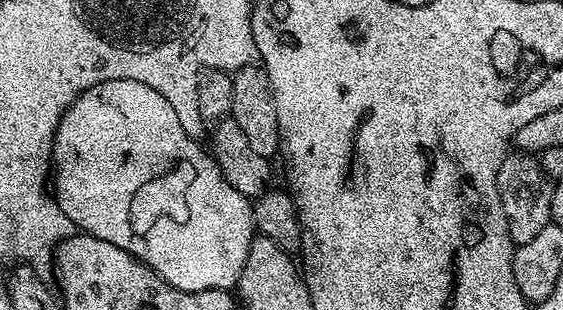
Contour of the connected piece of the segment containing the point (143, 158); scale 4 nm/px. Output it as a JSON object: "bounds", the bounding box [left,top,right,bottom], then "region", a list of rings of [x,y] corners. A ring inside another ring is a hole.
{"bounds":[51,80,255,292],"region":[[[107,80],[95,84],[90,90],[77,95],[77,99],[65,109],[53,133],[53,157],[51,159],[51,193],[57,199],[59,208],[71,220],[80,233],[90,234],[99,240],[107,240],[107,244],[115,244],[115,248],[123,248],[133,254],[143,264],[147,264],[164,282],[179,288],[183,292],[203,292],[204,290],[232,291],[243,272],[243,264],[247,260],[247,252],[255,237],[253,225],[253,202],[243,196],[243,192],[235,192],[231,184],[223,176],[219,164],[208,149],[201,150],[202,143],[183,132],[183,124],[179,124],[179,116],[175,116],[167,99],[159,96],[155,88],[147,88],[147,84],[139,84],[139,80]]]}

